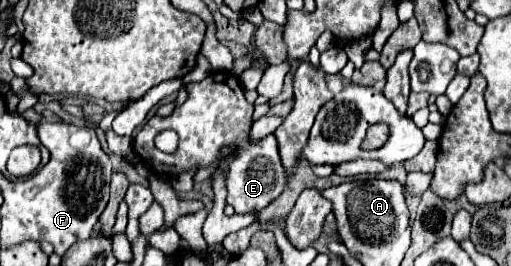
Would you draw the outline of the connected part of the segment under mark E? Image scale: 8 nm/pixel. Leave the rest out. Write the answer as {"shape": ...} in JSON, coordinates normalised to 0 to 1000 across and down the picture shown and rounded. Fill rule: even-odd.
{"shape":[[[417,267],[397,305],[366,312],[366,357],[372,357],[372,368],[358,395],[342,402],[331,440],[303,432],[280,470],[280,485],[264,515],[264,575],[292,613],[299,650],[319,665],[346,665],[350,650],[370,635],[425,620],[421,643],[436,643],[440,665],[444,763],[460,786],[460,801],[479,808],[519,786],[534,748],[554,726],[562,695],[562,658],[546,605],[542,530],[534,500],[507,530],[491,530],[495,395],[479,372],[456,372],[458,357],[476,357],[476,327],[464,282]],[[323,485],[339,485],[350,508],[350,553],[342,575],[319,575],[303,553],[303,515]],[[436,553],[452,553],[452,575],[432,590]]]}

